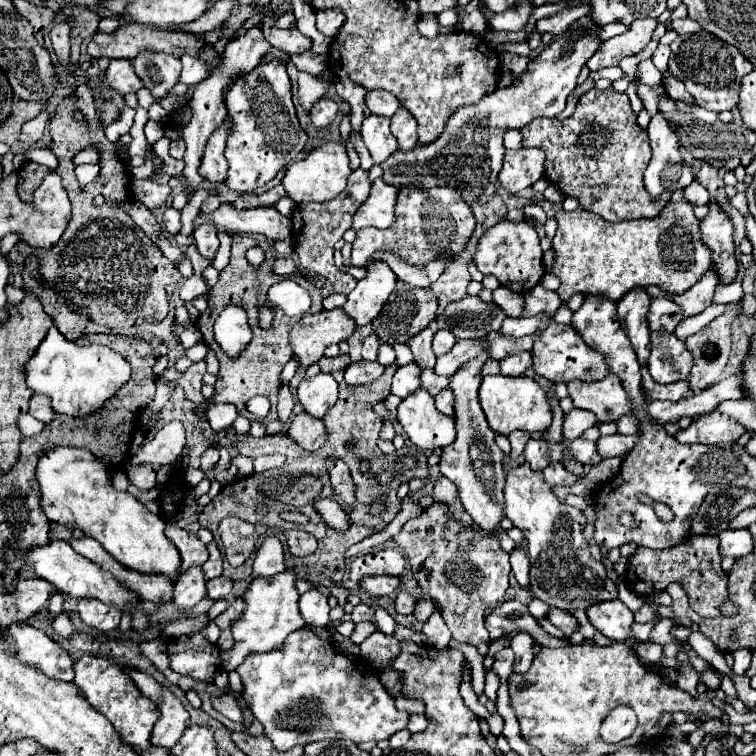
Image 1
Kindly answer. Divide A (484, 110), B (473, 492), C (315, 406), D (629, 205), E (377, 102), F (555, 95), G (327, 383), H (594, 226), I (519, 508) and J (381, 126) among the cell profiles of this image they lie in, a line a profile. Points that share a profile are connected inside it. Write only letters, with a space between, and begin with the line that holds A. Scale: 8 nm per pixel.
A F
B
C G
D
E
H
I
J

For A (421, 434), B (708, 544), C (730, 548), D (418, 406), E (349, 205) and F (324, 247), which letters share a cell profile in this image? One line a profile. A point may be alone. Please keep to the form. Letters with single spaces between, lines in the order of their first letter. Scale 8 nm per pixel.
A D
B
C
E F

